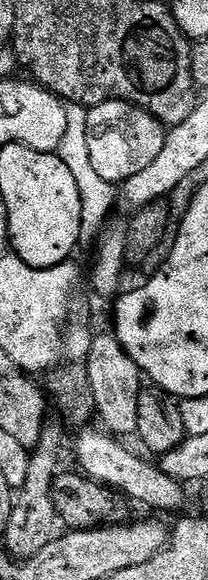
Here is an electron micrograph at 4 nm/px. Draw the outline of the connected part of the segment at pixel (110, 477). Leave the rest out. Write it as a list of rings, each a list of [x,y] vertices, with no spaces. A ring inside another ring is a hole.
[[[98,429],[98,431],[83,430],[76,445],[76,455],[79,468],[85,476],[116,492],[122,493],[133,502],[144,503],[158,511],[176,511],[183,507],[186,501],[183,484],[166,475],[157,464],[144,461],[128,448],[124,447],[115,436]]]

